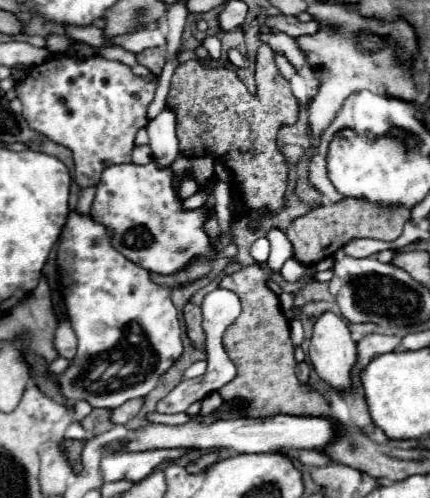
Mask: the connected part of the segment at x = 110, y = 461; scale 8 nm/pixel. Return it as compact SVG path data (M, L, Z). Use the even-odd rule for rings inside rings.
M183 447L175 449L165 449L165 451L137 451L137 455L129 455L129 451L117 451L117 455L107 455L101 461L101 471L105 481L117 481L117 479L131 479L131 481L141 481L153 469L157 469L163 463L177 461L183 457L185 451Z

